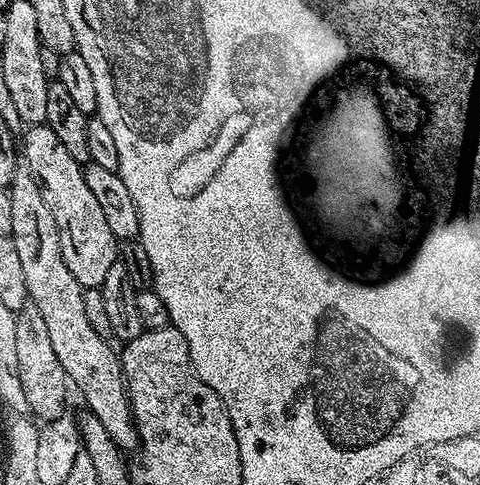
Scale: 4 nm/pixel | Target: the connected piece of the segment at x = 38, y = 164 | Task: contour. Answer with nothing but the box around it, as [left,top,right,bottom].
[20,125,120,288]

